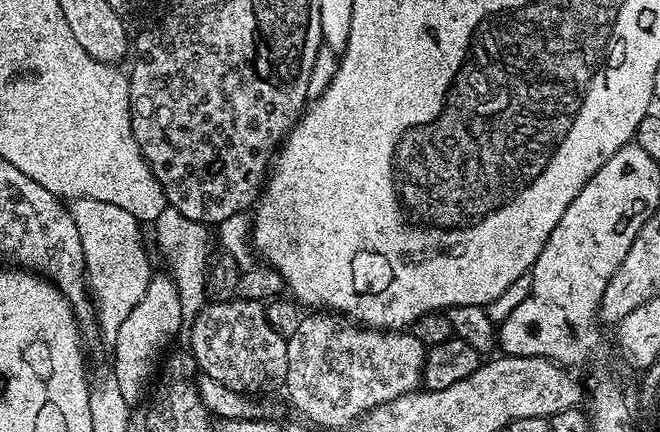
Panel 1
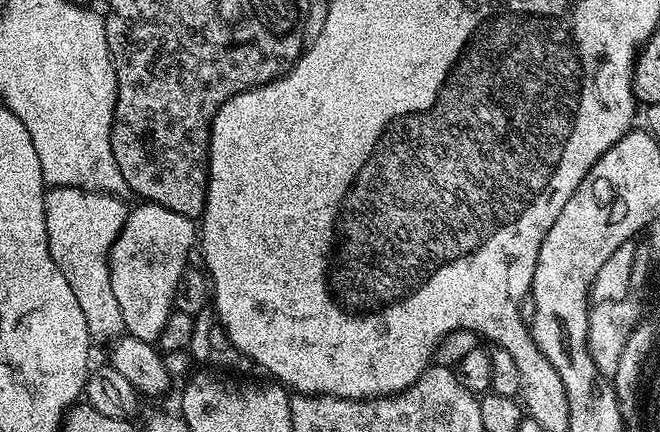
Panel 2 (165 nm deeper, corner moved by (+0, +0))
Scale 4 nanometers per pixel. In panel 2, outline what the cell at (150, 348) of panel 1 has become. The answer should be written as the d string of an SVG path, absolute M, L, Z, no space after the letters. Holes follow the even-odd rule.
M147 202L137 205L129 211L127 222L108 252L108 269L118 310L122 310L124 332L152 344L163 337L166 322L174 311L178 278L189 267L188 251L193 251L197 243L198 224L182 214L174 214L174 210L166 210L166 206Z

